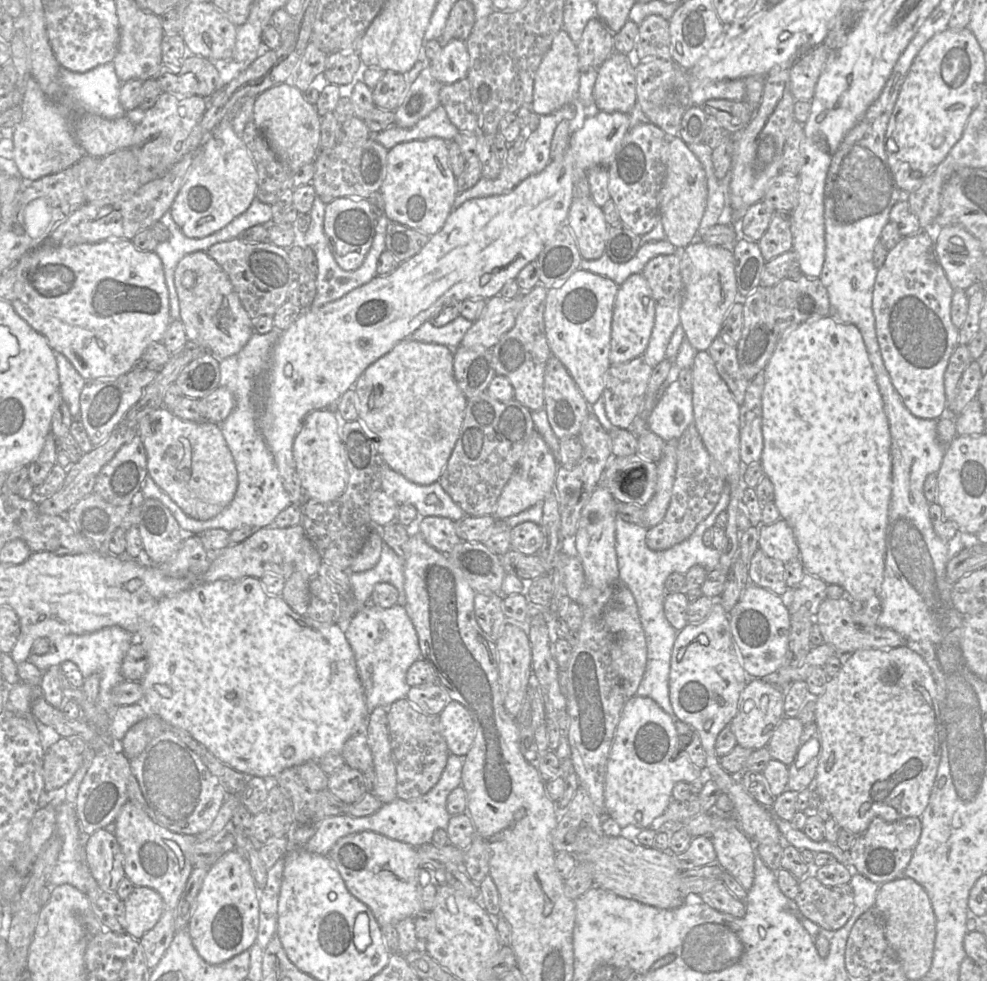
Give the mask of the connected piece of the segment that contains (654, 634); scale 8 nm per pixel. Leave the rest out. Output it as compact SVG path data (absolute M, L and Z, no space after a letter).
M725 483L719 501L713 511L697 525L694 532L681 543L673 547L654 551L648 548L645 539L648 528L633 524L616 517L616 555L619 570L619 582L632 592L638 608L640 621L647 643L647 664L643 678L638 686L636 695L652 698L668 713L674 721L678 720L670 703L669 676L671 656L677 632L667 620L664 613L664 599L667 595L665 581L674 572L686 574L694 565L700 565L707 572L719 566L721 551L703 544L704 532L715 524L720 512L726 511L730 499L730 488Z

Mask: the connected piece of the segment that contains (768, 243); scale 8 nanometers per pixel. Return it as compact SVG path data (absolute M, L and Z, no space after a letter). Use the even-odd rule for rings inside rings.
M775 211L765 234L757 242L765 262L793 249L791 214Z

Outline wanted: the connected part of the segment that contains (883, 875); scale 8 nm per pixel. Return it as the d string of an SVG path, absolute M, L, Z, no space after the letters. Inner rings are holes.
M875 817L863 833L856 835L849 850L851 862L858 873L878 884L896 879L909 864L921 830L919 817L904 817L892 822Z

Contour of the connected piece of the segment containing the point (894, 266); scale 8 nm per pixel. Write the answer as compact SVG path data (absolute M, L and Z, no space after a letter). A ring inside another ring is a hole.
M937 228L920 230L913 235L902 237L898 244L888 251L884 264L877 271L872 309L884 365L903 404L915 417L938 420L945 413L949 413L944 374L953 351L959 345L959 329L951 320L951 303L955 290L950 285L934 249L936 230Z

